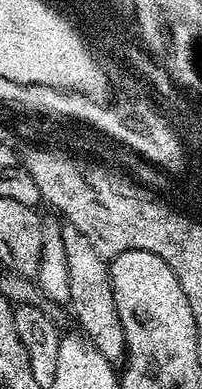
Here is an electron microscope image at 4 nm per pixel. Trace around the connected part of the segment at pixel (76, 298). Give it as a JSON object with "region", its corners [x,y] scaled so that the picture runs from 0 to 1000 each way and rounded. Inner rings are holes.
{"region":[[[327,573],[302,591],[312,612],[312,643],[332,653],[332,707],[351,715],[351,766],[332,776],[337,789],[361,789],[361,812],[381,820],[396,851],[470,889],[510,920],[530,920],[540,933],[564,941],[599,941],[619,933],[619,851],[609,848],[609,828],[589,823],[589,797],[569,787],[569,756],[550,746],[550,715],[540,712],[540,684],[525,661],[495,658],[470,643],[470,632],[450,632],[450,622],[431,622],[431,602],[411,602],[391,591],[371,591],[371,581]]]}

